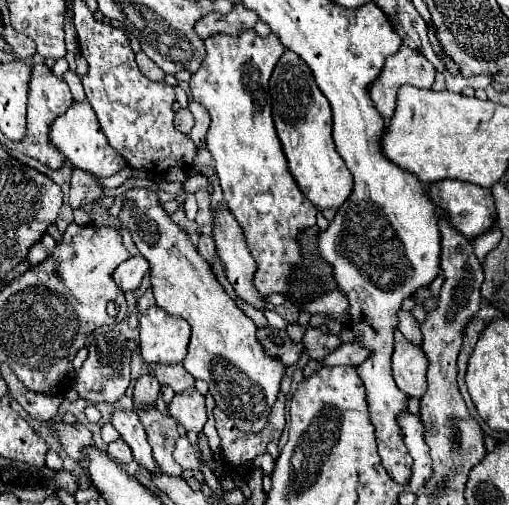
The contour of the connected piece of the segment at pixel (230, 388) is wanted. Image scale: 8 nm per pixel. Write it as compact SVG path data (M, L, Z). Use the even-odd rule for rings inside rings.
M143 187L125 191L119 221L121 229L131 233L135 247L151 265L149 279L157 305L165 313L181 317L191 325L191 343L183 367L195 379L203 379L209 385L217 407L221 407L241 431L261 431L277 399L285 365L263 353L261 343L255 339L255 323L235 305L221 283L217 283L205 259L197 255L189 233L171 219L157 193Z

